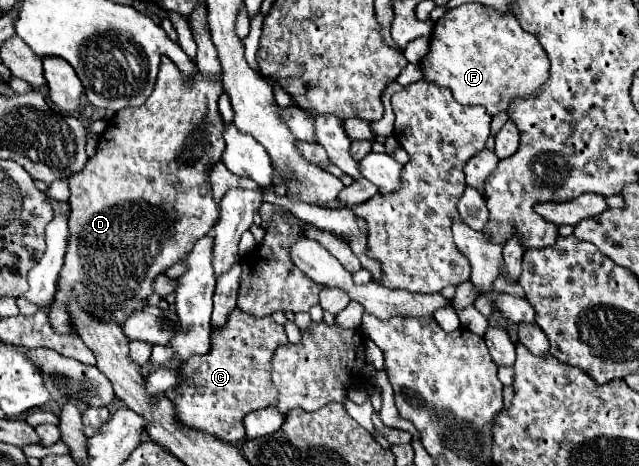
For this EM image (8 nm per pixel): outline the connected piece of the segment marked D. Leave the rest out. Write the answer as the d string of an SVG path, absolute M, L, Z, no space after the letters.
M162 56L162 64L160 64L160 72L158 72L158 78L156 78L156 88L154 92L150 94L150 98L138 106L138 108L126 108L118 114L114 114L110 120L108 120L108 128L104 130L104 134L100 136L98 140L98 150L92 158L88 158L86 166L82 172L70 176L70 240L68 240L68 252L66 252L66 258L64 258L64 266L60 270L60 278L58 278L58 288L56 288L56 294L54 294L54 302L50 304L50 310L48 310L48 322L50 326L54 328L56 334L70 334L72 328L74 328L74 322L70 318L70 312L68 312L68 302L74 294L76 302L82 306L84 312L88 312L90 316L102 320L102 322L108 322L108 320L114 320L116 324L124 324L128 320L128 316L132 312L138 312L146 306L146 298L154 292L152 290L152 282L158 274L166 272L170 266L174 266L176 262L182 262L184 256L190 252L190 248L194 246L194 242L202 236L206 236L212 226L216 224L218 220L218 204L212 200L212 192L210 192L210 182L208 182L208 172L210 168L220 160L222 156L222 116L218 112L218 98L220 94L224 92L222 88L222 82L212 82L210 78L202 76L200 72L194 76L194 84L186 84L182 82L182 72L178 72L176 64L172 60L168 60L166 56Z

